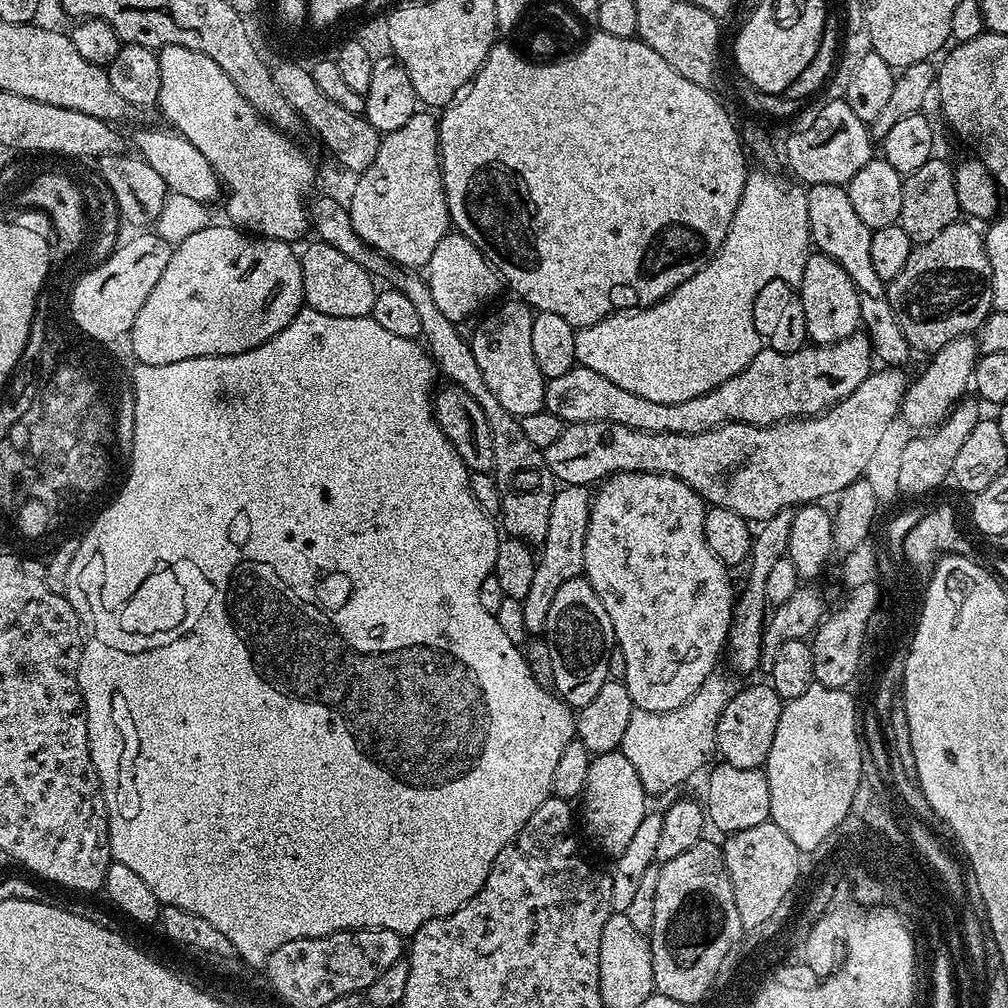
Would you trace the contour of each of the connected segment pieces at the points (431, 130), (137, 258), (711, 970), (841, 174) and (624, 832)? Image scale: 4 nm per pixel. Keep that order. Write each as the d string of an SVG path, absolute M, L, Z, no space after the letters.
M418 110L399 130L383 133L374 162L370 162L368 169L359 173L355 180L356 185L352 188L352 197L346 200L346 207L358 238L402 268L423 269L438 242L450 232L448 199L440 169L440 126L437 117L431 111Z
M144 230L132 235L136 236L113 248L96 264L97 268L89 267L84 272L87 280L77 289L76 322L88 330L89 341L98 342L116 336L128 325L133 325L134 318L138 318L138 310L142 310L146 298L150 298L150 290L154 290L158 278L162 278L166 262L170 262L173 245L167 244L155 231Z
M708 838L659 867L650 933L655 991L692 1006L711 990L720 967L723 969L729 959L728 951L741 939L738 902L734 902L734 886L724 865L721 845Z
M844 100L823 101L821 108L812 108L801 111L795 117L796 125L792 133L784 140L784 156L792 167L792 172L797 176L797 181L805 185L814 184L839 184L847 186L850 178L866 166L866 162L874 159L874 141L870 135L870 128L865 121L850 110L850 106Z
M617 750L599 753L593 757L590 774L587 775L586 786L582 793L584 816L602 835L602 844L610 856L619 855L638 830L639 823L648 811L646 799L648 793L635 773L634 766L625 755Z

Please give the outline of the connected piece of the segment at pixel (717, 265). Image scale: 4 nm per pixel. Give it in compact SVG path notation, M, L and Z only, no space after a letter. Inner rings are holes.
M749 171L744 178L742 198L738 202L738 210L734 210L730 230L722 242L720 251L708 261L708 265L702 270L698 270L698 274L694 274L686 282L682 282L682 286L678 286L666 299L641 307L639 309L641 312L624 313L616 310L603 316L598 322L579 329L574 338L574 354L577 365L594 370L594 374L602 374L602 378L610 378L610 382L614 382L614 386L622 386L622 390L630 390L630 394L638 394L638 398L650 398L650 402L662 402L663 404L690 402L690 398L698 398L702 394L714 390L714 386L722 386L722 382L726 382L726 378L734 378L734 374L746 370L746 366L752 361L754 354L758 354L762 347L760 335L752 321L752 303L758 290L762 290L762 286L766 286L766 282L774 282L775 280L787 280L793 286L799 285L810 255L808 211L806 210L808 194L803 187L797 186L795 183L792 184L787 184L786 181L779 180L778 177L771 176L768 172Z

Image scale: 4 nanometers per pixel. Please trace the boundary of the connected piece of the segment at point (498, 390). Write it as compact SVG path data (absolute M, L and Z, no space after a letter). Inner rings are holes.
M512 298L509 304L504 304L497 312L490 313L473 330L472 336L470 332L474 362L478 362L478 370L482 370L482 379L486 382L490 394L494 394L498 403L517 418L545 411L546 381L542 370L538 370L538 362L534 362L534 349L530 347L533 315L533 309L527 304Z

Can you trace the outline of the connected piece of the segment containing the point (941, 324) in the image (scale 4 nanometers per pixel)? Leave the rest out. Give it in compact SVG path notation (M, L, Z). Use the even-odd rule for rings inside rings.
M957 222L946 226L942 234L930 238L930 242L915 245L902 266L902 274L894 278L886 288L888 301L894 310L894 318L906 338L909 349L925 354L942 350L946 342L954 342L959 336L972 336L983 324L992 307L992 267L990 258L984 249L984 238L981 229L968 222Z

